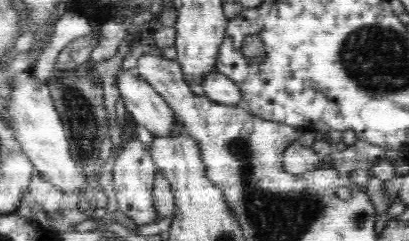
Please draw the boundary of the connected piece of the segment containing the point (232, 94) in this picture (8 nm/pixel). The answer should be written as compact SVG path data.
M217 70L206 73L201 82L204 96L211 101L226 106L239 106L243 104L243 94L237 83Z

